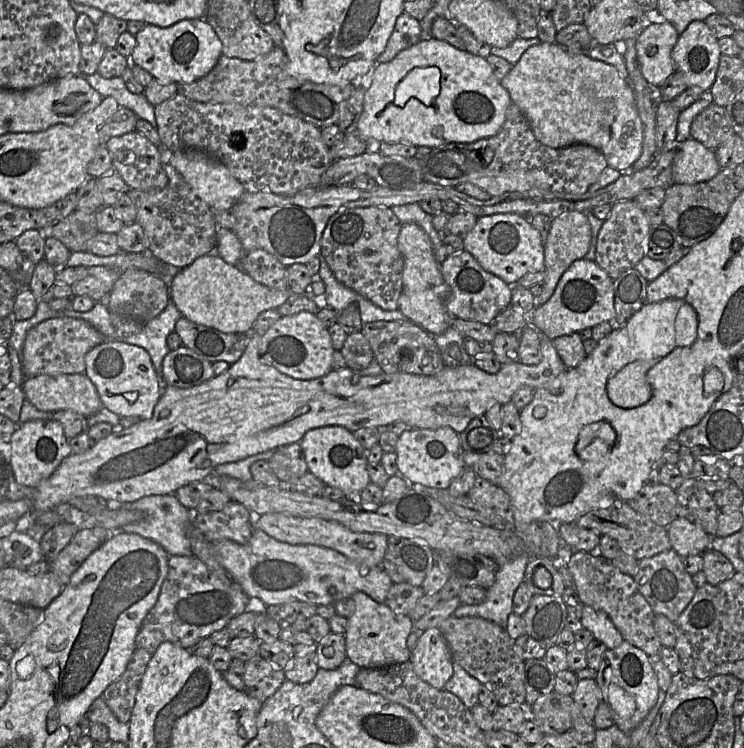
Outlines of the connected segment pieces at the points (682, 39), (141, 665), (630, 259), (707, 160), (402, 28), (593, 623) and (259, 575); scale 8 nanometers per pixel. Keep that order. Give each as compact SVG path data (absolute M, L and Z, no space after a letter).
M692 21L685 31L679 35L672 51L674 66L682 74L687 88L699 88L707 93L713 85L719 66L720 49L718 39L706 26L704 21Z
M136 648L124 673L100 697L122 723L130 721L136 695L151 657L147 650Z
M634 200L612 204L610 214L604 221L597 238L594 262L613 280L628 269L634 269L645 257L646 238L651 226L644 211Z
M694 139L677 145L672 165L674 184L692 185L706 182L720 171L714 150L710 150Z
M406 12L396 20L393 32L384 51L378 57L376 65L394 60L401 52L411 48L421 41L422 27L420 21Z
M583 606L580 622L584 629L593 634L595 640L602 642L609 650L619 647L624 642L609 617L591 606Z
M255 529L252 532L252 536L247 544L240 545L230 540L221 540L212 543L214 550L217 554L218 562L223 566L226 572L230 575L234 582L236 582L243 592L249 597L249 599L259 599L265 606L278 605L288 603L290 601L300 601L306 602L314 605L325 605L325 604L334 604L339 600L351 598L351 596L356 592L364 592L370 596L377 603L384 603L386 601L389 589L392 585L392 580L389 575L381 568L381 566L368 567L362 564L359 564L350 558L344 556L343 554L325 547L320 547L316 545L291 545L286 542L278 541L265 532Z

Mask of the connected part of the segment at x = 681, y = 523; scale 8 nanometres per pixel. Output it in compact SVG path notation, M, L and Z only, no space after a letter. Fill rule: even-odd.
M676 518L666 527L666 530L671 549L682 558L702 555L710 549L712 536L684 518Z

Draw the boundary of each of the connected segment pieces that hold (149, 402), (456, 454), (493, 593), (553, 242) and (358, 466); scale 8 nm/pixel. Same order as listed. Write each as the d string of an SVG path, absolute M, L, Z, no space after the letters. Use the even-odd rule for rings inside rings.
M107 340L85 356L85 373L95 385L102 405L120 417L150 419L162 390L149 353L142 347Z
M452 428L412 429L399 435L395 453L398 475L415 485L431 489L447 489L452 480L464 469L464 451L459 434Z
M521 552L503 564L499 564L494 584L487 589L485 600L478 605L461 605L454 617L480 617L505 629L513 612L513 596L524 582L524 573L531 555Z
M567 212L552 219L551 228L544 242L544 272L542 292L535 297L535 308L546 303L553 295L556 286L564 272L577 260L584 259L591 241L591 228L582 212Z
M333 425L311 429L299 443L308 471L325 485L343 491L348 499L357 499L358 494L370 483L366 449L345 427Z

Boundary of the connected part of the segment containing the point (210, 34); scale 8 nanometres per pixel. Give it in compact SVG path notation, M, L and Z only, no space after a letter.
M184 19L169 27L147 24L136 35L136 45L129 60L148 71L162 83L192 83L206 76L217 64L222 55L222 42L212 26L204 19Z

